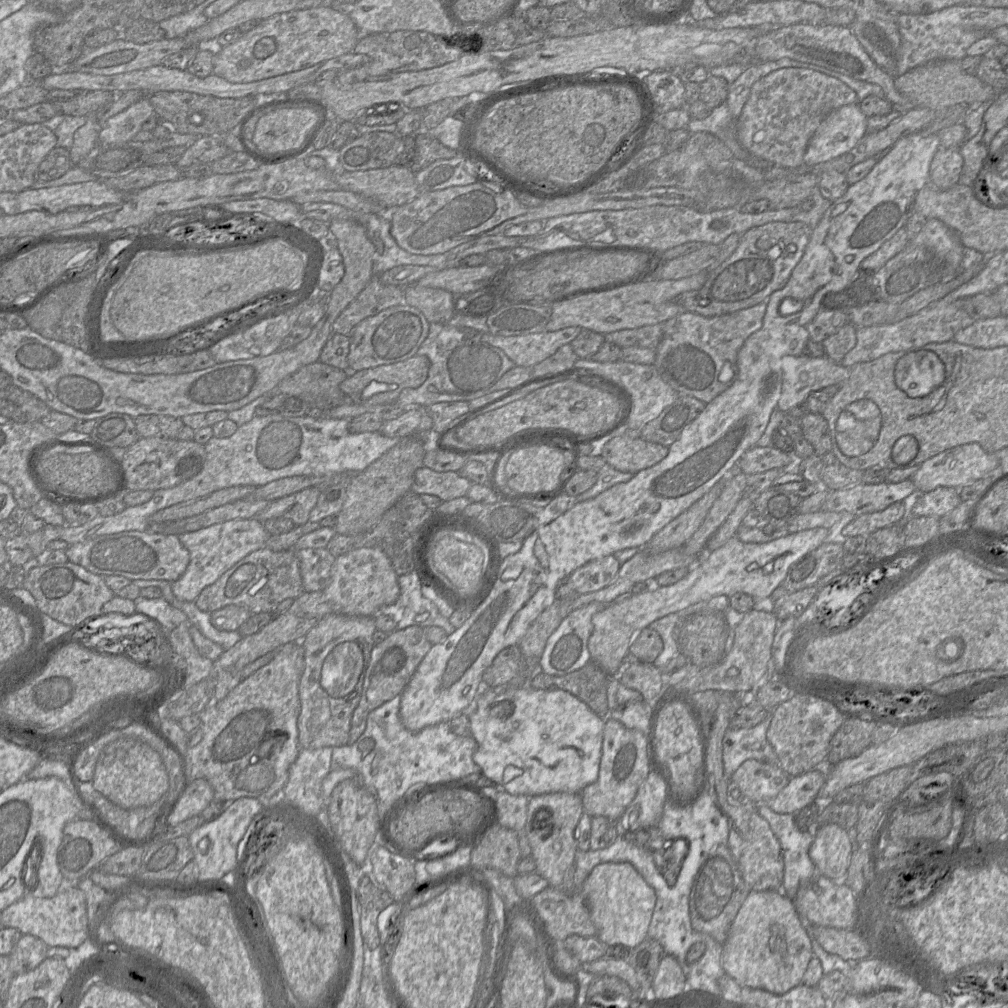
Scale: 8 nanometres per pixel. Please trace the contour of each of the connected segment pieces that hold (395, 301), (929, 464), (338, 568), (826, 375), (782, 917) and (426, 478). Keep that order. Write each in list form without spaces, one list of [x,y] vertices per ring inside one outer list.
[[[373,277],[334,321],[332,332],[350,336],[356,325],[367,317],[405,304],[404,288],[384,284],[379,277]]]
[[[968,443],[945,450],[921,463],[910,480],[922,493],[930,492],[938,487],[961,488],[987,475],[998,474],[999,462],[995,453],[984,450],[977,443]]]
[[[362,547],[335,558],[329,585],[323,590],[332,612],[350,616],[374,616],[384,605],[394,603],[400,594],[398,575],[388,556],[378,548]]]
[[[804,354],[800,356],[783,356],[781,366],[783,371],[782,391],[777,409],[783,413],[787,413],[793,407],[801,406],[808,395],[815,390],[830,385],[840,385],[849,377],[850,372],[850,368],[834,362],[826,356],[808,357]]]
[[[750,891],[723,943],[721,964],[725,973],[740,985],[781,995],[801,984],[802,977],[813,956],[810,936],[803,927],[803,920],[793,900],[782,891]]]
[[[426,466],[416,470],[410,491],[437,496],[441,501],[466,496],[472,482],[459,472],[437,472]]]

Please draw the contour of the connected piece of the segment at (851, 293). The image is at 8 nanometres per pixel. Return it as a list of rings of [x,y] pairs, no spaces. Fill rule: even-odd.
[[[859,269],[856,278],[839,292],[827,293],[822,300],[822,308],[848,309],[877,300],[877,291],[872,283],[873,271]]]

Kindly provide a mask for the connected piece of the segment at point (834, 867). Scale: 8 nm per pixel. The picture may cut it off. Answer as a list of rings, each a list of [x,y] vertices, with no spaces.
[[[829,823],[816,830],[809,856],[819,875],[845,882],[854,849],[853,832]]]

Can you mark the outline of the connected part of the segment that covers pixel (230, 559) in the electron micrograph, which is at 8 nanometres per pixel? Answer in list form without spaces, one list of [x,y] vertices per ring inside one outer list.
[[[256,518],[236,519],[178,535],[189,551],[190,560],[185,572],[172,582],[172,592],[180,601],[194,602],[201,591],[213,584],[222,574],[249,553],[265,547],[270,534]]]

